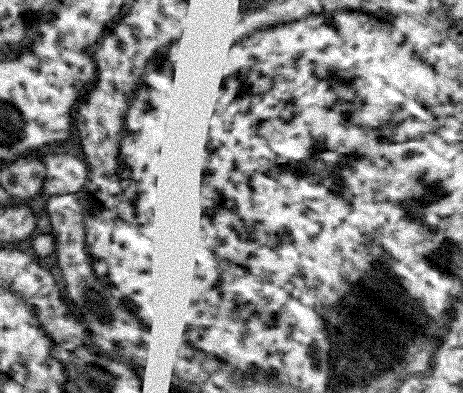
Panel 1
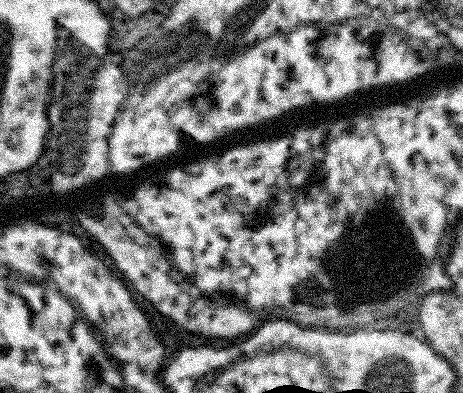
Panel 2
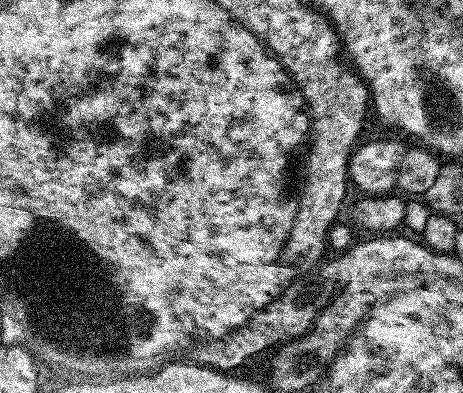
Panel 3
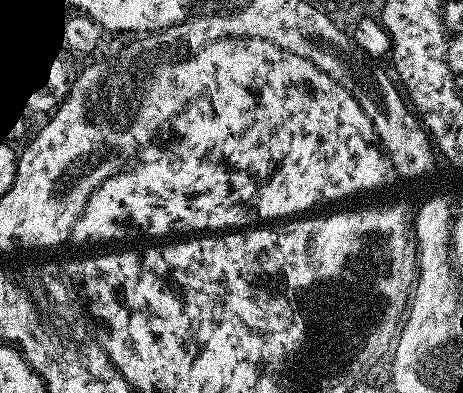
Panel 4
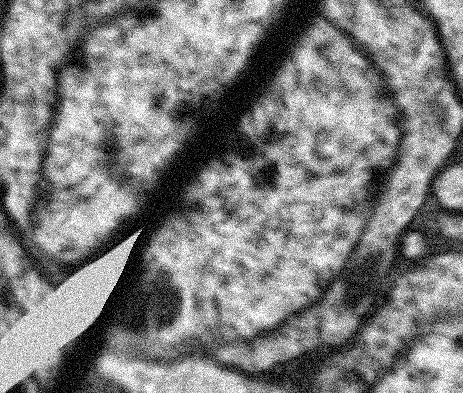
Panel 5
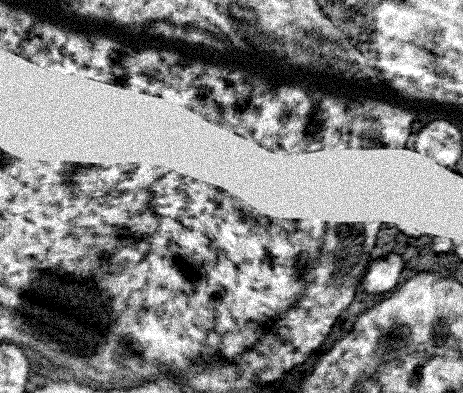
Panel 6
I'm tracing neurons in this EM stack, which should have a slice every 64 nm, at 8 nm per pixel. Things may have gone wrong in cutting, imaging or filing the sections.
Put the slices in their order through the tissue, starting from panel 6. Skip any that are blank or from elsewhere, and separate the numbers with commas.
6, 2, 4, 5, 3, 1

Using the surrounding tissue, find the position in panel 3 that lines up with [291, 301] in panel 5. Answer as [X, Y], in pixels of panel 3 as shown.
[254, 299]

